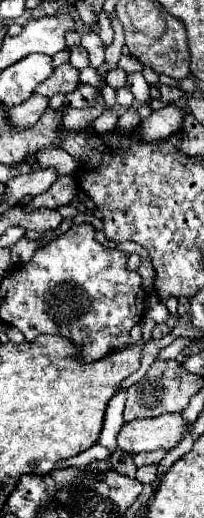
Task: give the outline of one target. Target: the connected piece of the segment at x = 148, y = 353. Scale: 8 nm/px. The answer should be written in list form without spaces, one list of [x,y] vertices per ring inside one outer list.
[[[170,332],[170,334],[166,334],[166,336],[160,338],[160,340],[154,340],[154,338],[152,338],[152,340],[144,342],[144,344],[142,344],[142,362],[140,362],[140,368],[131,376],[123,380],[117,391],[127,390],[136,381],[140,381],[150,368],[150,364],[156,360],[158,350],[162,350],[162,348],[168,346],[168,344],[172,344],[174,340],[176,340],[176,334]]]

